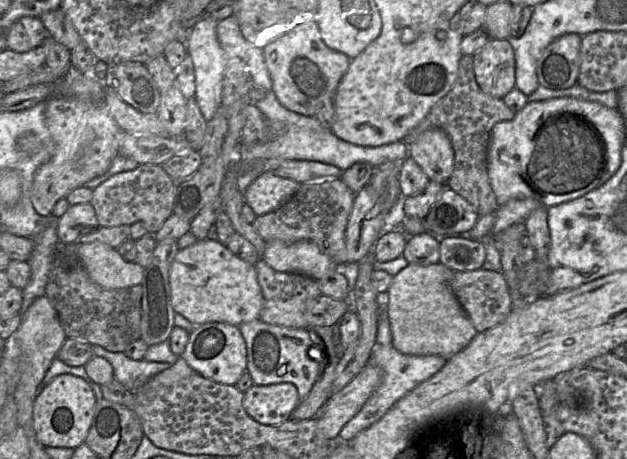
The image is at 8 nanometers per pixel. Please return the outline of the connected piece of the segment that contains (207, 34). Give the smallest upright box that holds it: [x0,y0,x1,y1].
[187,16,229,121]

